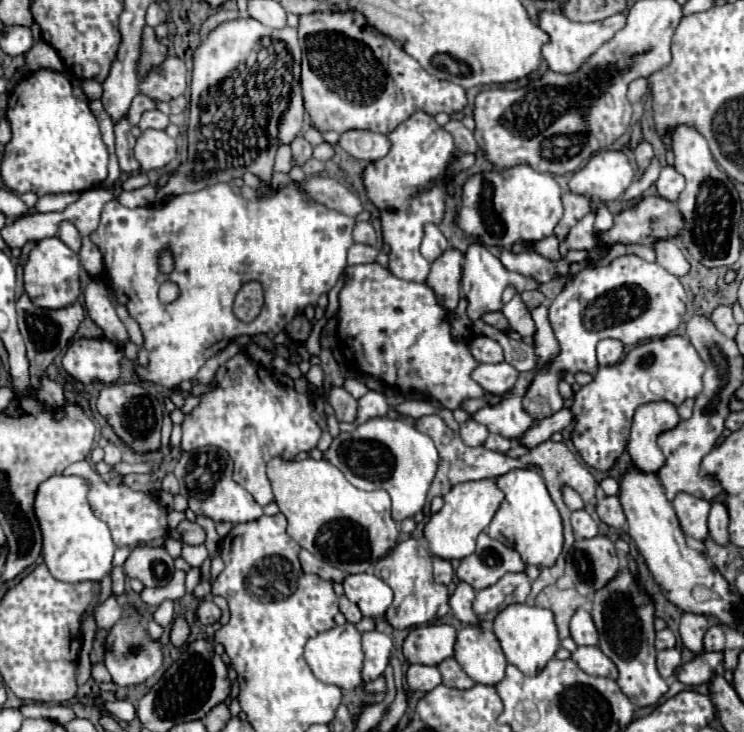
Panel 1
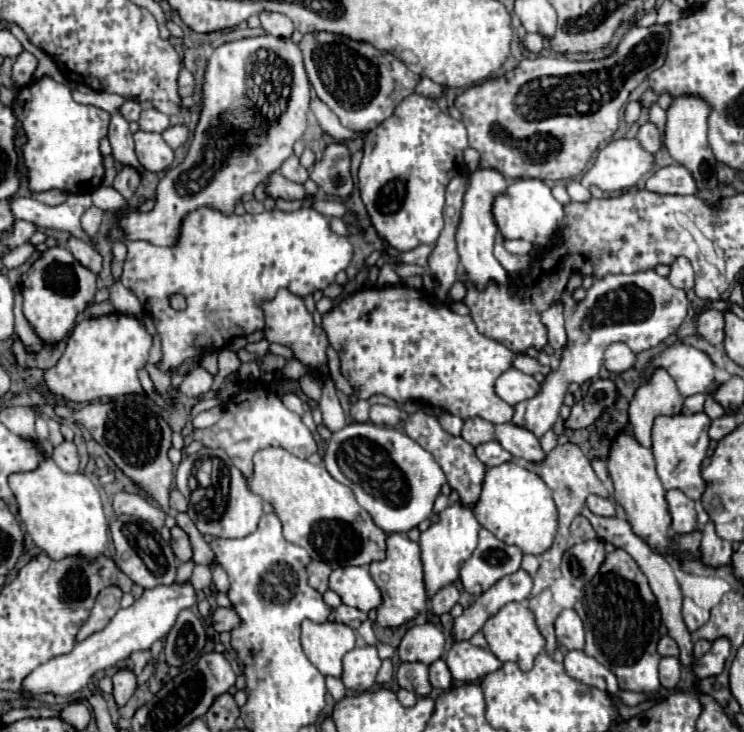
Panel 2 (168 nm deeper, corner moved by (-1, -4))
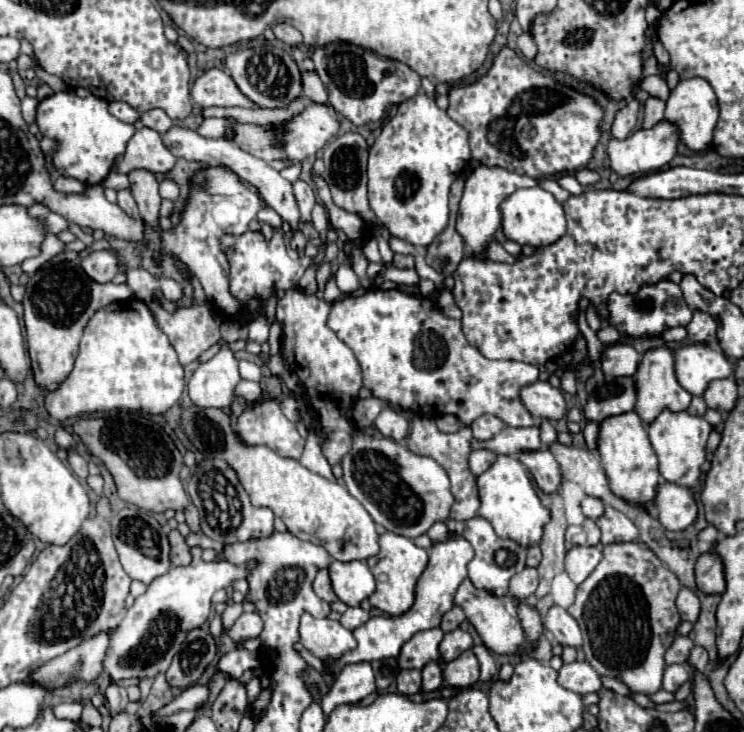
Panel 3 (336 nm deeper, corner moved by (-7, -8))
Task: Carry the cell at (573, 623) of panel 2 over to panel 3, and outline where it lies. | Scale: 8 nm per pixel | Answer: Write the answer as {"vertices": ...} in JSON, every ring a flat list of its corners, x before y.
{"vertices":[[552,606,546,614,546,620,544,620,544,626,548,632,552,632,554,640,560,642,562,646,572,646,578,650,578,656,582,660,582,634,580,634,580,628,578,628,578,622,560,606]]}

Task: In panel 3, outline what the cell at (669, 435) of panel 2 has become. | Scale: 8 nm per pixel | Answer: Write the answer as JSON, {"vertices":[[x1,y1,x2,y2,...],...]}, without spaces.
{"vertices":[[662,410,658,418,646,426,650,442,654,446,654,452,658,456,660,474,674,484,692,488,700,484,700,466,706,460,706,440,712,432,712,426,708,422,702,422,702,418,692,416,688,412,670,412]]}

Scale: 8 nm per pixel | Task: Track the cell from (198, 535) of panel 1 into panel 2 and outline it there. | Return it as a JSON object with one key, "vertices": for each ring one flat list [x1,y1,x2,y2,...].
{"vertices":[[178,526,172,528,172,540,170,540,170,544,172,544,172,550,174,550,174,554,176,554,176,558,180,562,188,562,192,558,190,538,188,538,188,534,182,528,178,528]]}

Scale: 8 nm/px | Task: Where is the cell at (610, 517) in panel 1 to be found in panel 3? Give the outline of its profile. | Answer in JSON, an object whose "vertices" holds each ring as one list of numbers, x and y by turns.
{"vertices":[[586,496,586,498,582,500,580,508,582,508,584,516,586,516,586,518,592,518,592,520,596,520,596,518,600,518,600,516,604,514,604,504,602,504,602,500,592,498,592,496]]}

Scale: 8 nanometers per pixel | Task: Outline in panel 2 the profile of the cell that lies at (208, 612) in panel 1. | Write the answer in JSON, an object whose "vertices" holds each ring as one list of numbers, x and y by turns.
{"vertices":[[216,608,212,610,212,626,216,632,230,632,240,624,240,618,232,608]]}

